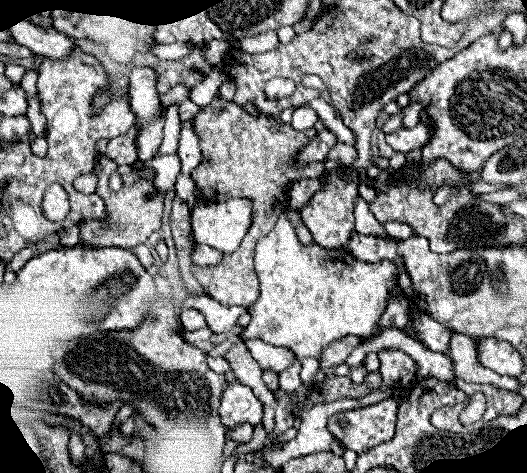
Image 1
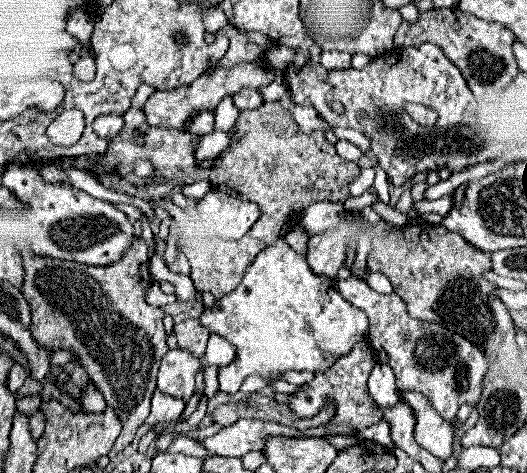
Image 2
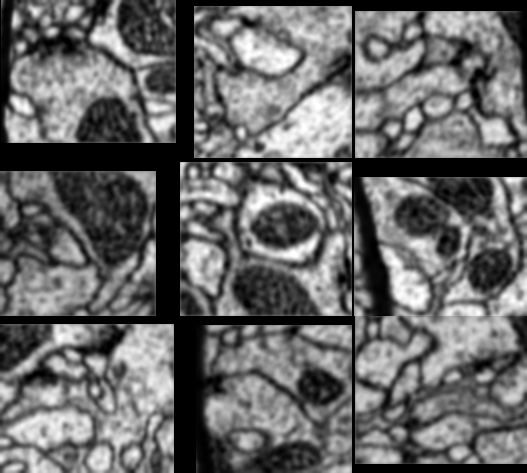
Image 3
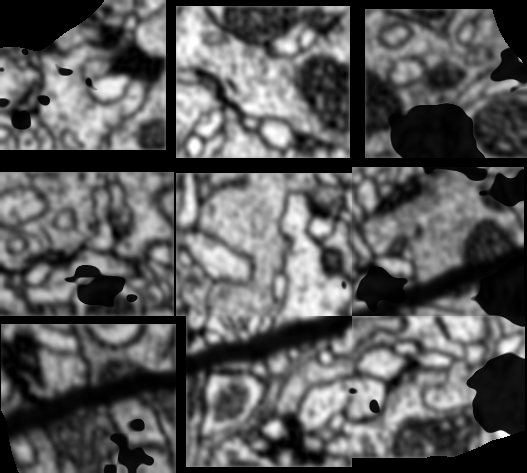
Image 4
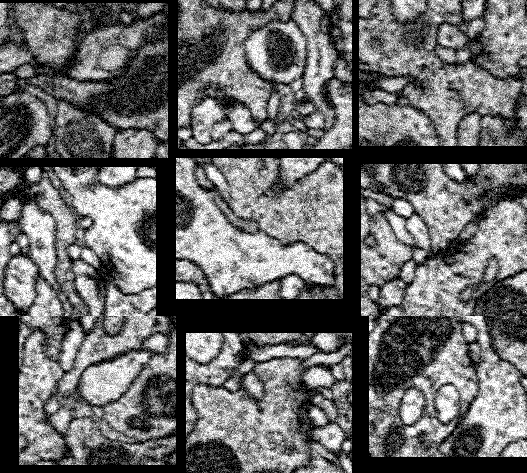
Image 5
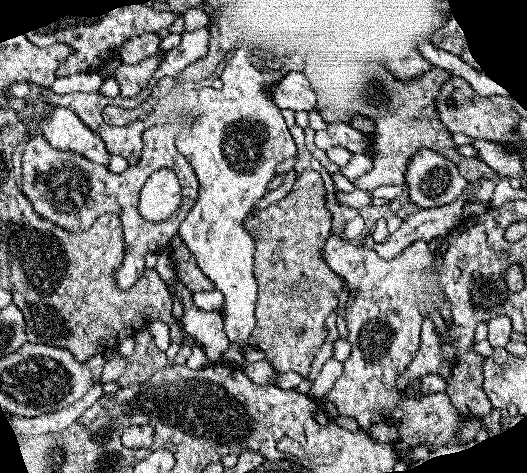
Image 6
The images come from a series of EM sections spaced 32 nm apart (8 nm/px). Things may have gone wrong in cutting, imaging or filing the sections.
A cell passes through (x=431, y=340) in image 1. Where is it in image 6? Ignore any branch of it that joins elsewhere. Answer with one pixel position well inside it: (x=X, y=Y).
(x=115, y=164)

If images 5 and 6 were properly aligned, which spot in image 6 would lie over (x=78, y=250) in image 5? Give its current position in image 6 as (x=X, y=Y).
(x=190, y=89)

